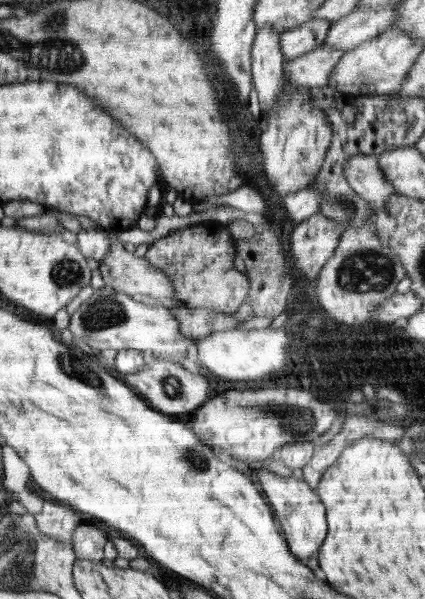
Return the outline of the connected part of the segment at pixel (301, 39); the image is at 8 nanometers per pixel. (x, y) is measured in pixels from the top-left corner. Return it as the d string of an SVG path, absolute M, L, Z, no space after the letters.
M322 18L310 19L300 26L294 27L286 32L280 33L283 42L283 58L294 57L314 51L316 47L324 44L333 23Z

